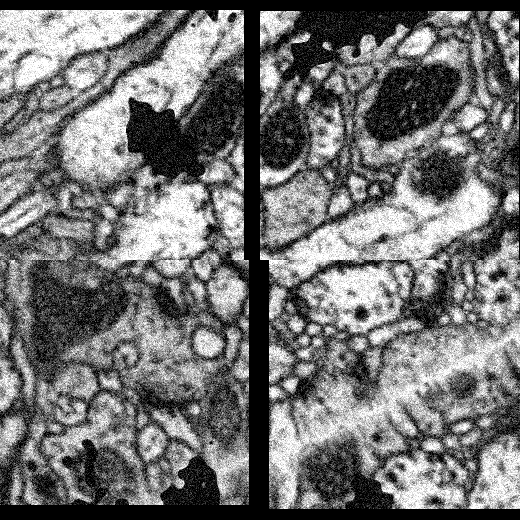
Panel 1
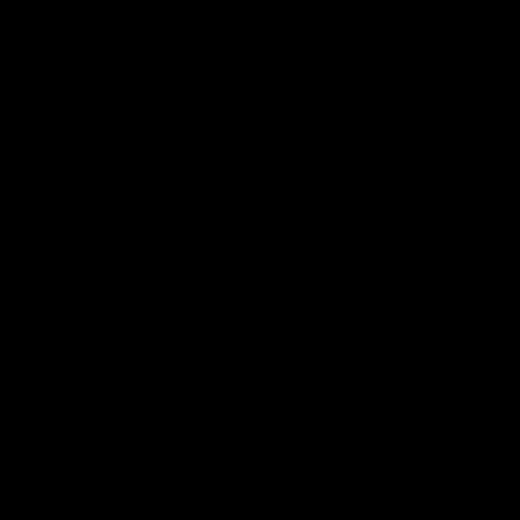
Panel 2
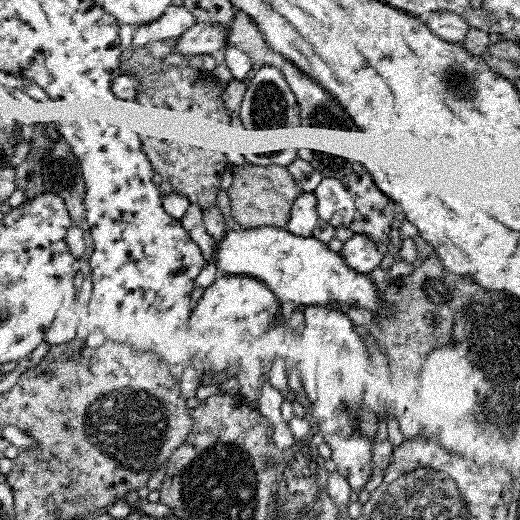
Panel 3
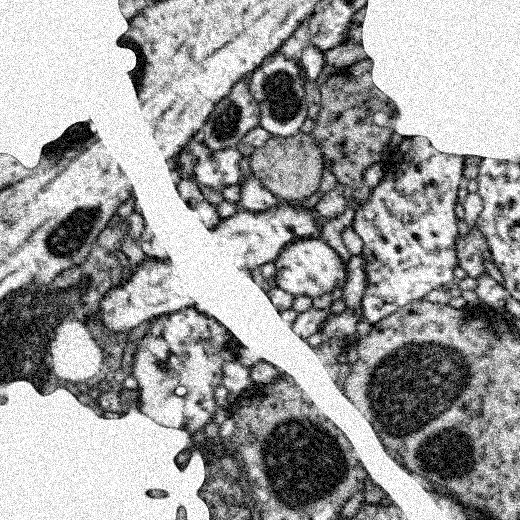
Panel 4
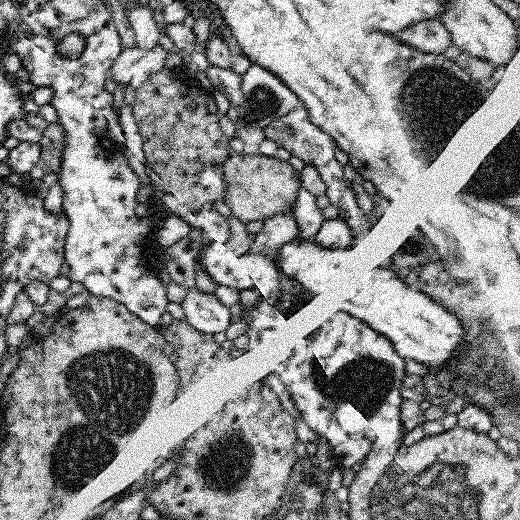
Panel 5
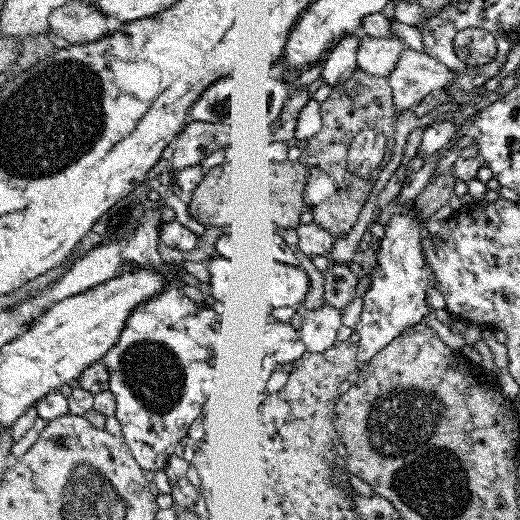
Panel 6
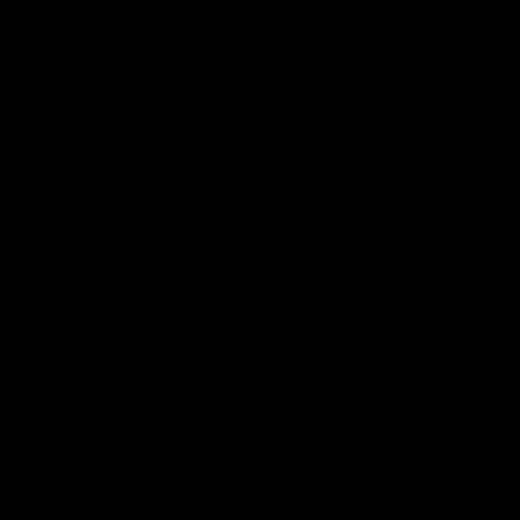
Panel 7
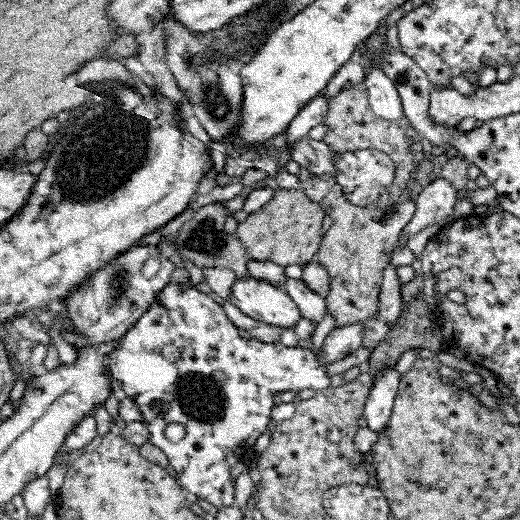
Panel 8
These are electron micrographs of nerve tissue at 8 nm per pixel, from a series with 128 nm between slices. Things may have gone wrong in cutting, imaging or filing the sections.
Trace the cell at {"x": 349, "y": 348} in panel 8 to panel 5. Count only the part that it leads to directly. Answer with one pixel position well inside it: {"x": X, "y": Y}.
{"x": 201, "y": 312}

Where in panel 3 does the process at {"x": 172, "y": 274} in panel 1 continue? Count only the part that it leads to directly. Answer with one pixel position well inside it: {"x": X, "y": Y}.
{"x": 360, "y": 252}

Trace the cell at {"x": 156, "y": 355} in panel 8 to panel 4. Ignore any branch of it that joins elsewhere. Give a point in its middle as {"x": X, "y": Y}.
{"x": 177, "y": 364}

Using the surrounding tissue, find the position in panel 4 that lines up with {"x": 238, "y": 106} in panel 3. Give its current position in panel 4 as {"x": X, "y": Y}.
{"x": 312, "y": 97}

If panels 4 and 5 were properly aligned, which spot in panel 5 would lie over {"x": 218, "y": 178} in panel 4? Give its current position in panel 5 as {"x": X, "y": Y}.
{"x": 326, "y": 197}

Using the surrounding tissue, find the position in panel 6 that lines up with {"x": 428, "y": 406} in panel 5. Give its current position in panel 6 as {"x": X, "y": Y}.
{"x": 94, "y": 394}

